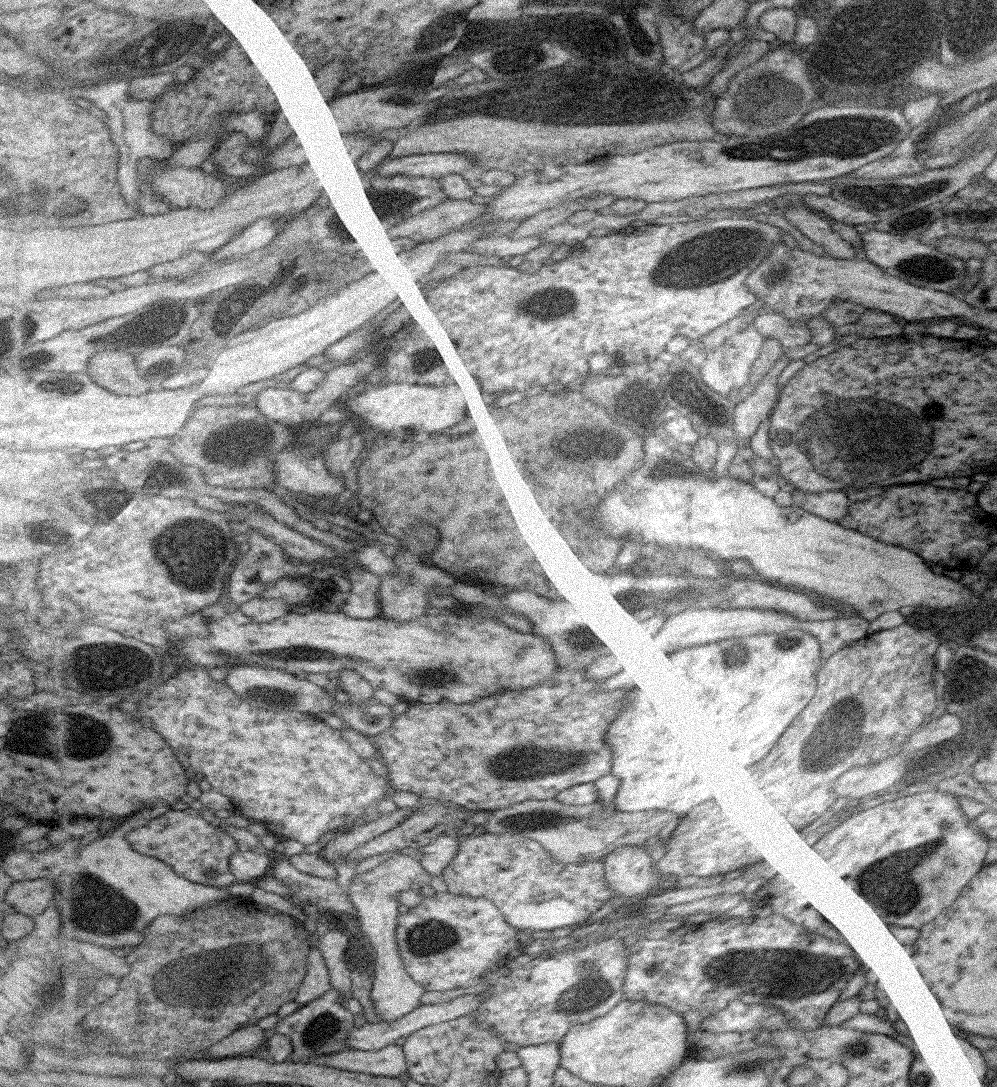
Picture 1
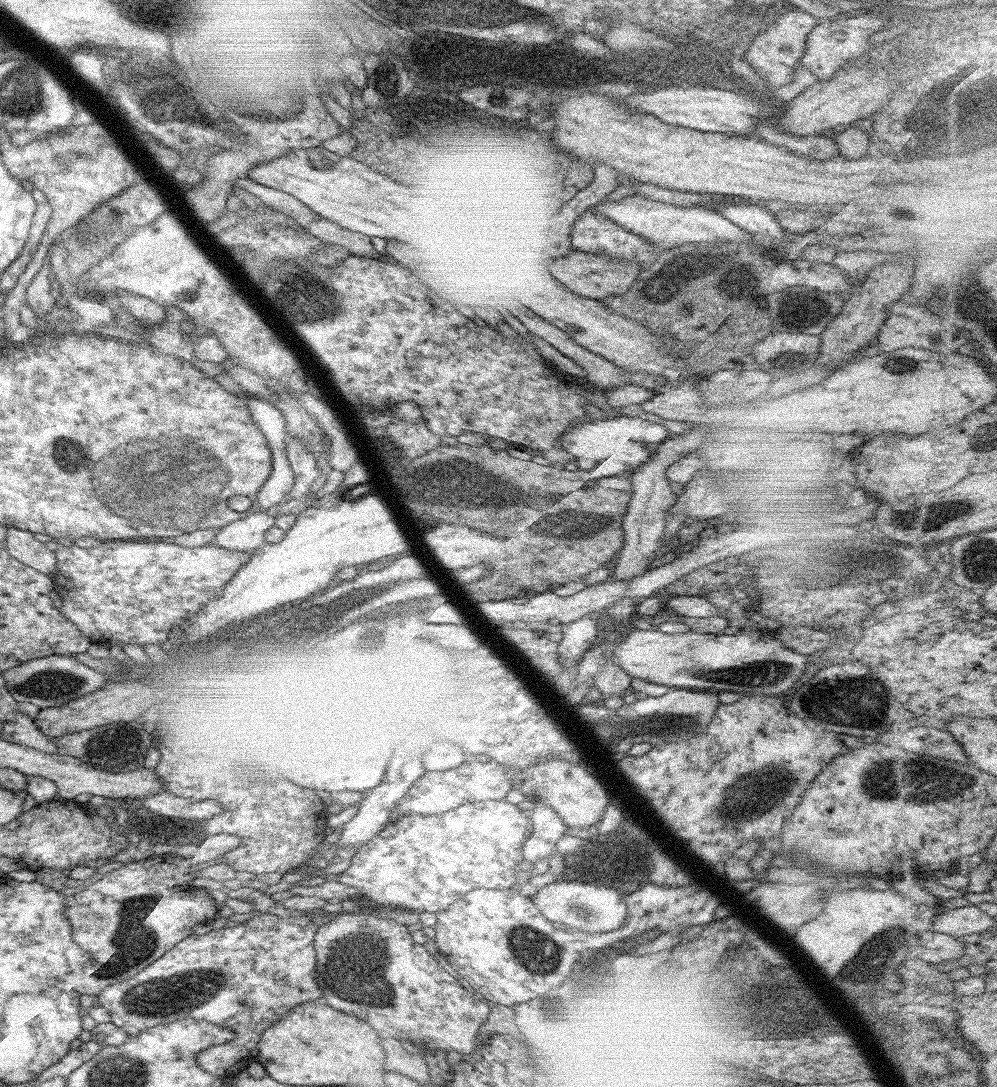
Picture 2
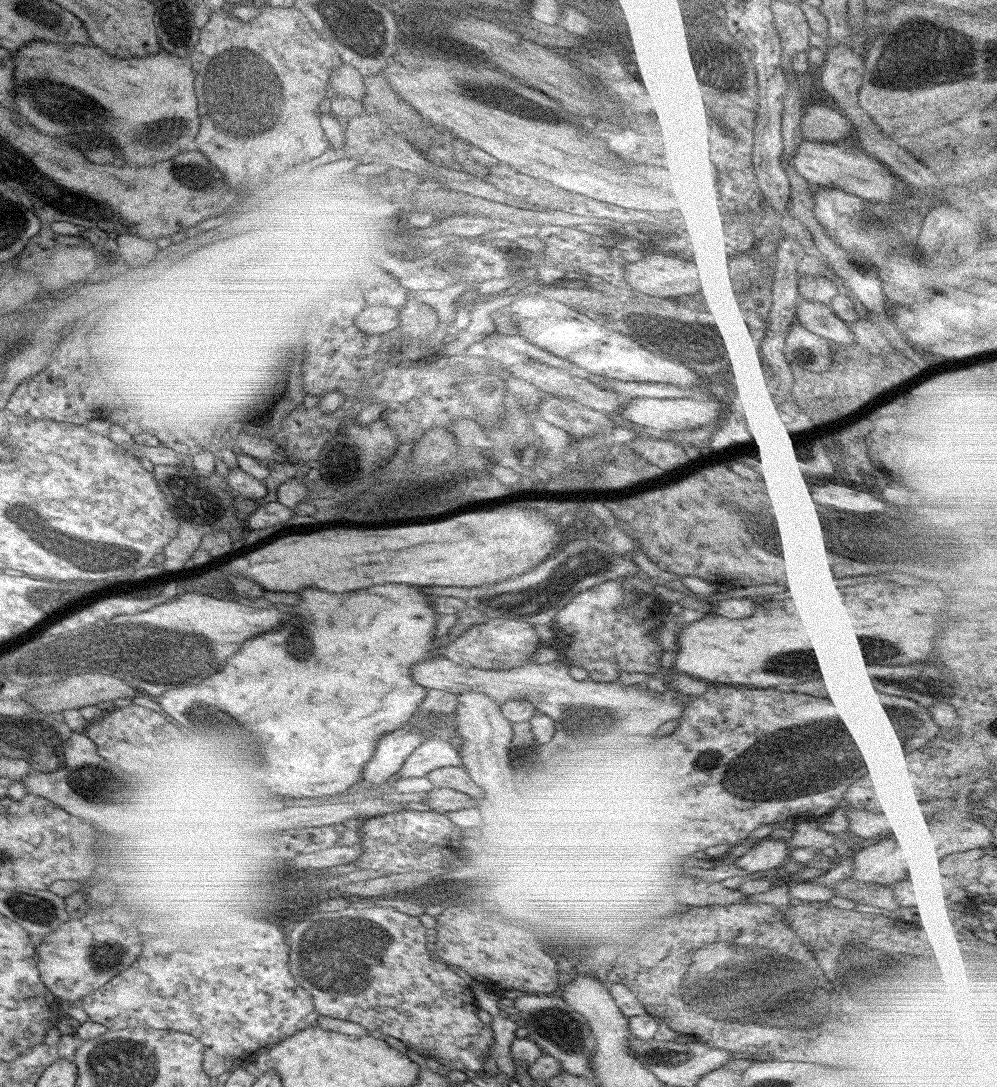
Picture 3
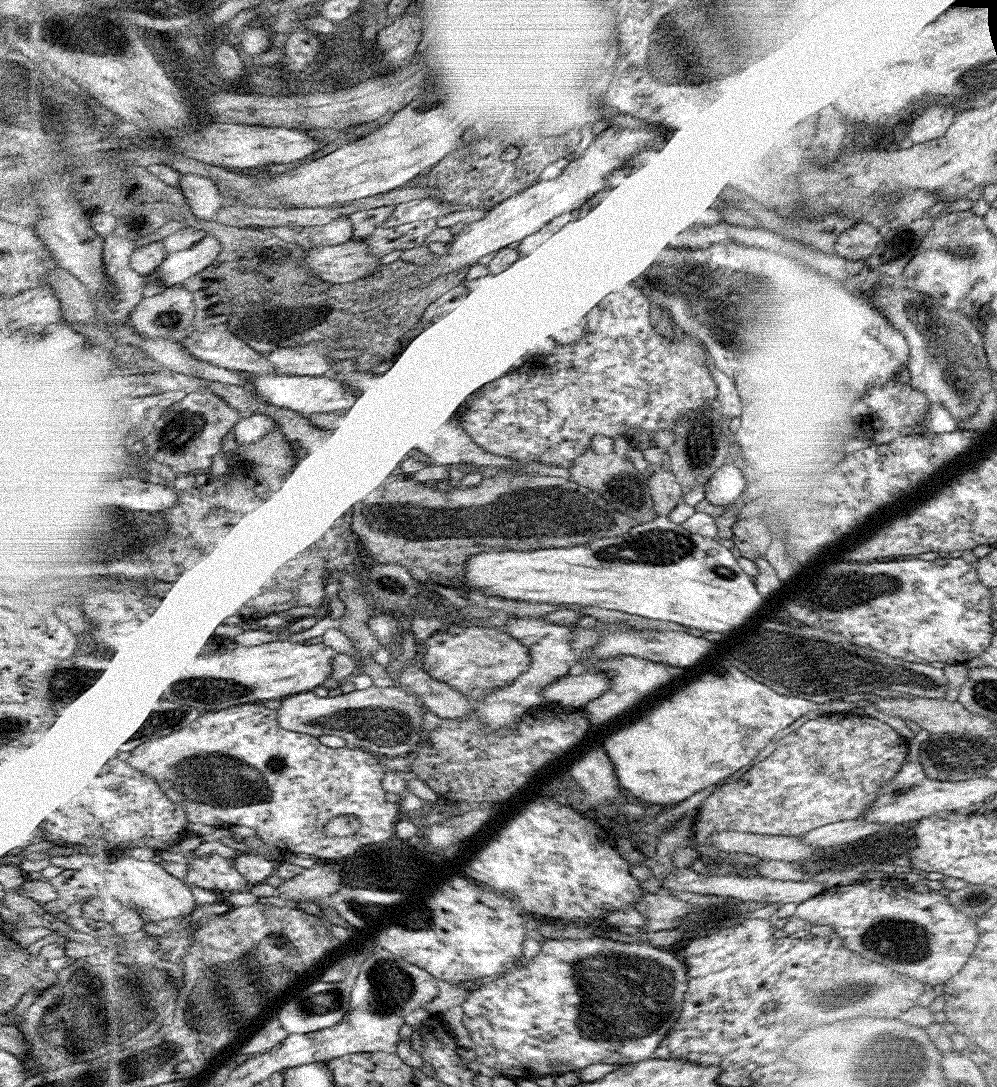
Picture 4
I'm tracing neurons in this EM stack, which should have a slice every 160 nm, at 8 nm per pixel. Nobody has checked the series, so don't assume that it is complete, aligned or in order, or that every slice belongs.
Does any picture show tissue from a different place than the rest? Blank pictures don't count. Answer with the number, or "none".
none

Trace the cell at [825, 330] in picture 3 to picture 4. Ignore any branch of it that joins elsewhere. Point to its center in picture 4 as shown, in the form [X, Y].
[175, 268]

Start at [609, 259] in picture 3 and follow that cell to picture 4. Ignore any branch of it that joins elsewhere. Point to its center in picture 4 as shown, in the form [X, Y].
[414, 234]

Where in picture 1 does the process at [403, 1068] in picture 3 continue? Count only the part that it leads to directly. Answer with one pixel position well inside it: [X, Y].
[636, 1043]

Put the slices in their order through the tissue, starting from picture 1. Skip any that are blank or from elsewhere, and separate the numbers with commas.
1, 2, 4, 3

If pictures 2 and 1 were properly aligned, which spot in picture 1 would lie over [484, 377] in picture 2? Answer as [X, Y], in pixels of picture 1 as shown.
[526, 319]

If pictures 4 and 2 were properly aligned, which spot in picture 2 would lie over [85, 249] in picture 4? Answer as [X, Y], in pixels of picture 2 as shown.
[880, 274]

